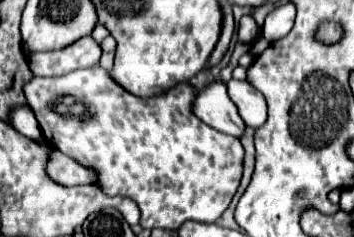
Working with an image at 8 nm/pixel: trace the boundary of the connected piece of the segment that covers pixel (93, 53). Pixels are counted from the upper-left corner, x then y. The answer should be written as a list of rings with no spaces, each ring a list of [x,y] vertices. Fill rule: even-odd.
[[[85,36],[57,52],[39,52],[29,56],[29,68],[35,76],[63,76],[77,68],[97,66],[101,58],[99,44]]]

